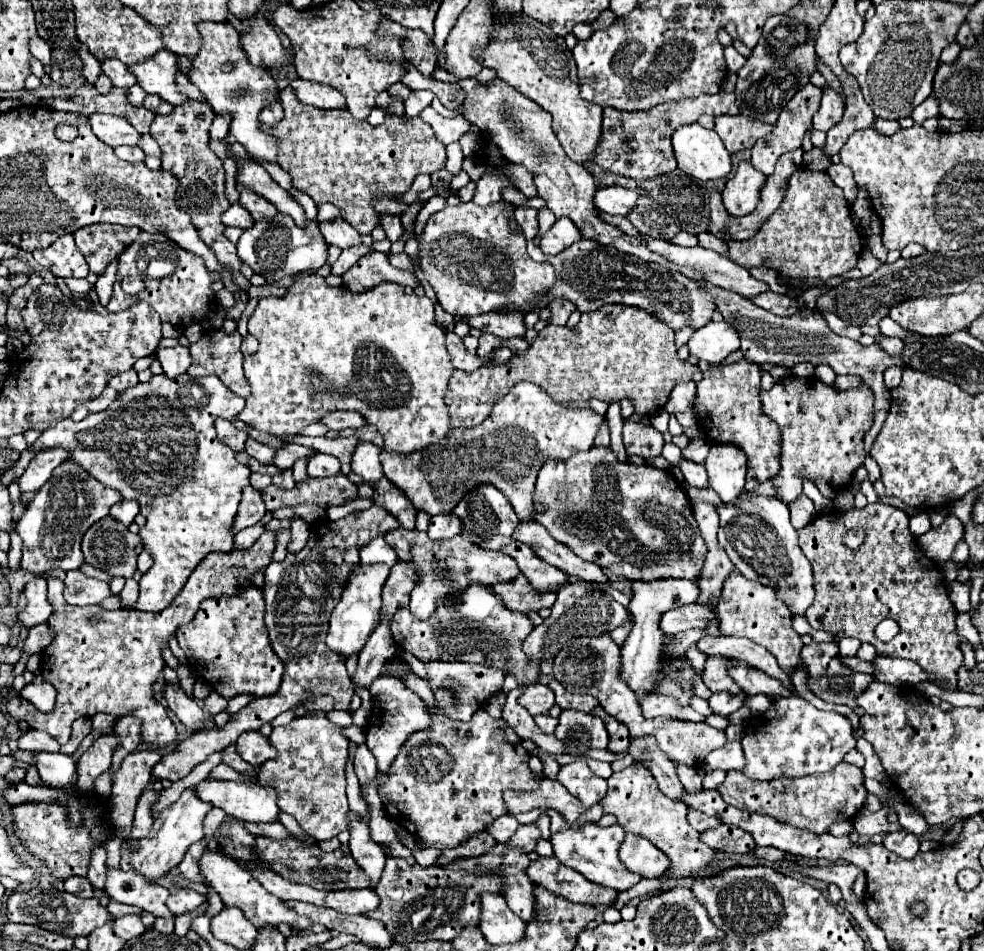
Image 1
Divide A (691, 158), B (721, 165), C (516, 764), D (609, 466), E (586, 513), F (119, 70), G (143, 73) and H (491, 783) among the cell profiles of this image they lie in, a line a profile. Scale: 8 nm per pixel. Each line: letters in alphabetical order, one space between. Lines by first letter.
A B
C H
D E
F
G

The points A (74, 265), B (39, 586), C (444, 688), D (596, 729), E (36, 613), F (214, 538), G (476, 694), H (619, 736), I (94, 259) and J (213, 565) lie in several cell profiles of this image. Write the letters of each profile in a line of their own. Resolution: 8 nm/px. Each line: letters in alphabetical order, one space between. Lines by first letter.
A
B E
C G
D
F
H
I
J

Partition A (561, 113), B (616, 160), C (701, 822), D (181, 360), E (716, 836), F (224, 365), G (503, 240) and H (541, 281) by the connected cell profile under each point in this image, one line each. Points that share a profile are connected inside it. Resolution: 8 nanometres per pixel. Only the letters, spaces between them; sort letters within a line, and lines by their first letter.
A
B
C
D
E
F
G H

